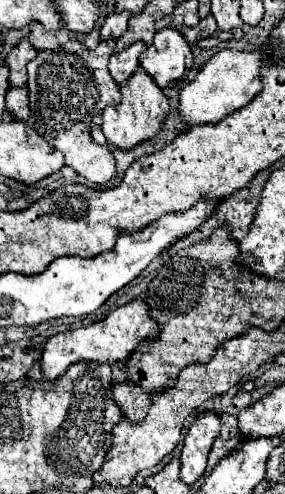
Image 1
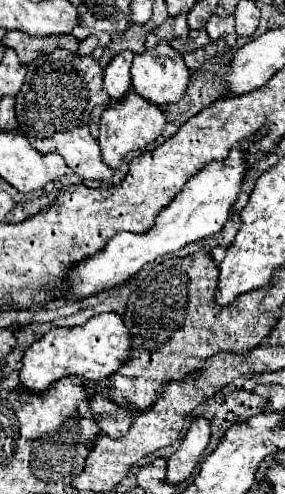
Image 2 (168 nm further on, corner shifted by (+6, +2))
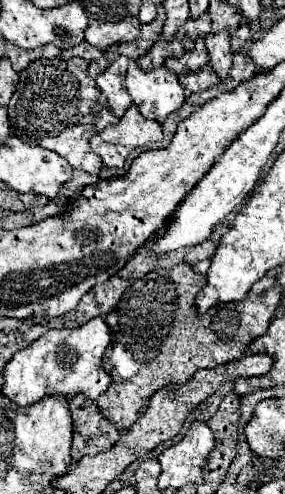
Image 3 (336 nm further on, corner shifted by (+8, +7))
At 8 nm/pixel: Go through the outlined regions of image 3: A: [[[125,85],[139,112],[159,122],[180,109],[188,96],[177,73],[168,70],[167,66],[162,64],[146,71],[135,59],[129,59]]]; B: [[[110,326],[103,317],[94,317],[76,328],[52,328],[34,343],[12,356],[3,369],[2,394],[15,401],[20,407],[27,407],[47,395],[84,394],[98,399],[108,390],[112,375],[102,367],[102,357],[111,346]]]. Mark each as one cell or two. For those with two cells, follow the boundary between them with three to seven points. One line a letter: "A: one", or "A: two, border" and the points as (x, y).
A: one
B: one

